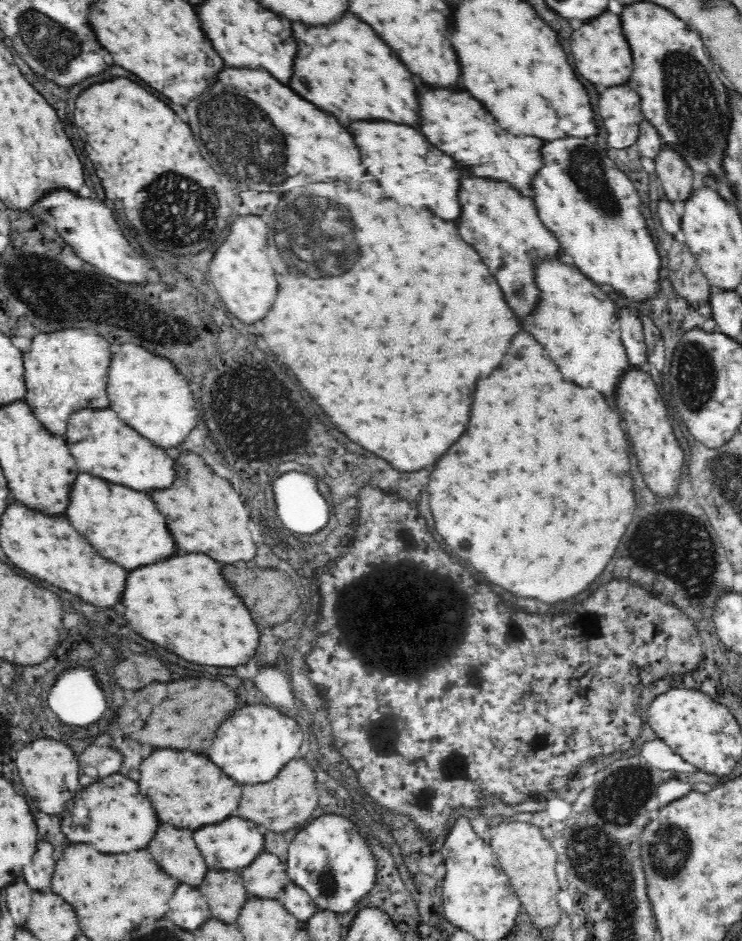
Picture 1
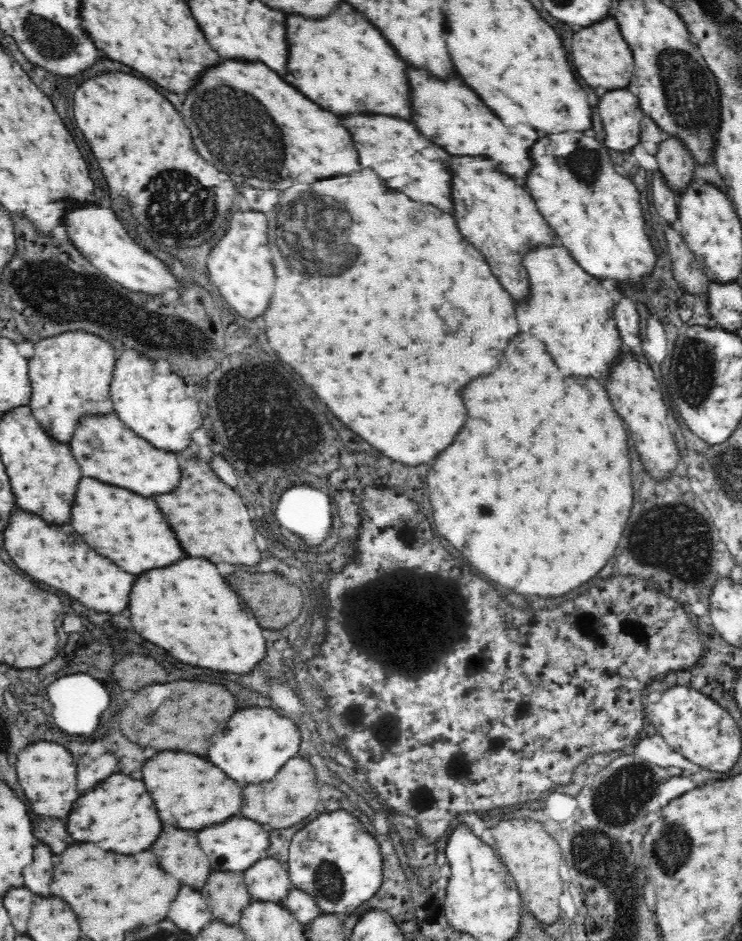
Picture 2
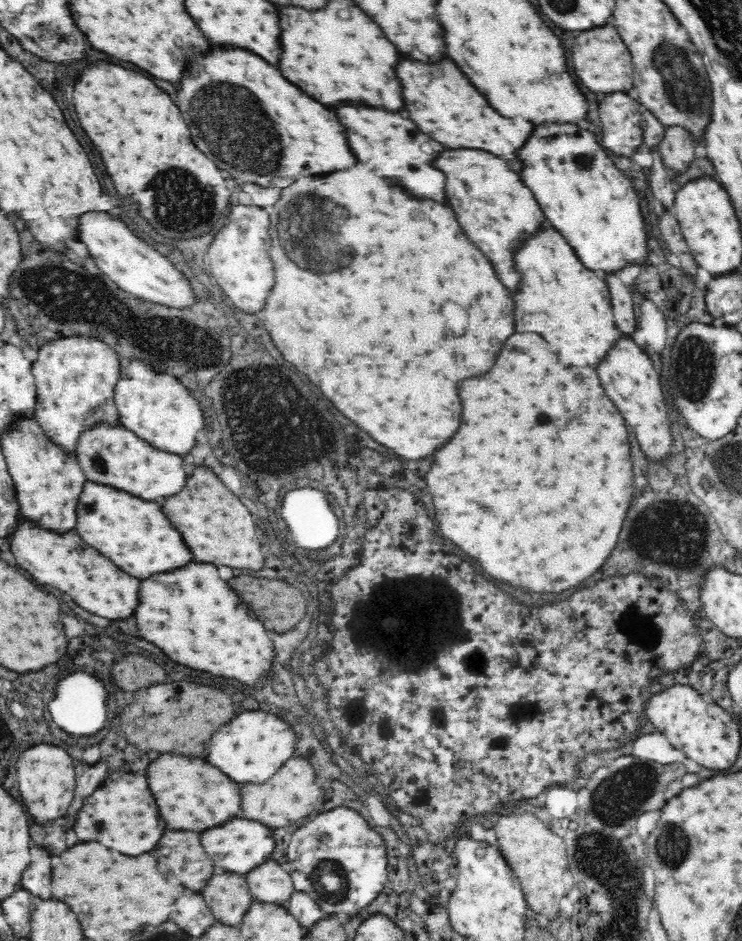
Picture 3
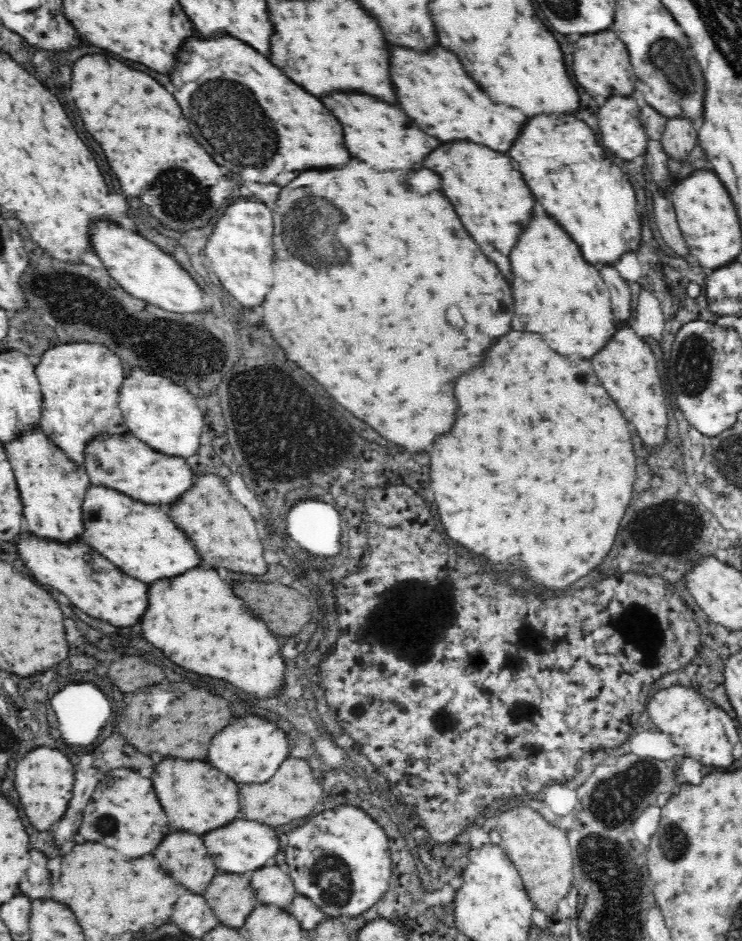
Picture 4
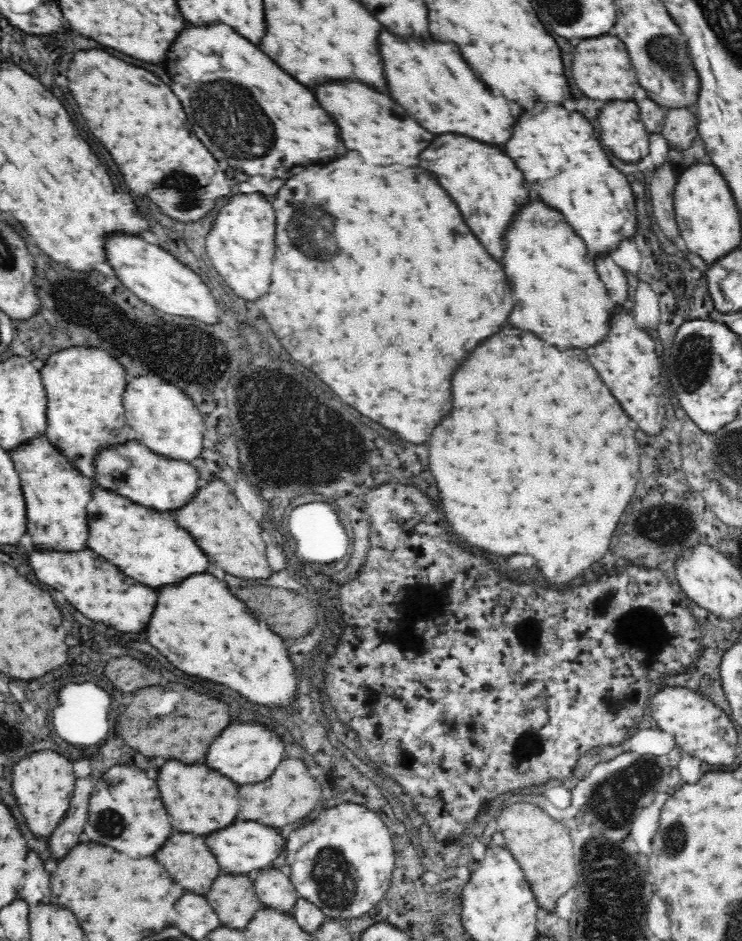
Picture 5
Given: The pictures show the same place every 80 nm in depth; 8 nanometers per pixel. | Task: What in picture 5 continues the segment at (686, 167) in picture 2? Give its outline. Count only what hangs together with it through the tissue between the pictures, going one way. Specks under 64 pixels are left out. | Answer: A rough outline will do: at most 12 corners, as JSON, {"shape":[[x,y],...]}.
{"shape":[[687,106],[667,108],[661,132],[683,151],[697,136],[697,115]]}

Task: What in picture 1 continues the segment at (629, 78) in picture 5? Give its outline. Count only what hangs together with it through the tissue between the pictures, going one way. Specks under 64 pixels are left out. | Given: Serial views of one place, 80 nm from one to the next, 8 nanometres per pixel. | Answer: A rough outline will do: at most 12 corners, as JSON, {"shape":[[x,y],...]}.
{"shape":[[616,14],[572,34],[580,76],[592,84],[630,80],[632,54]]}

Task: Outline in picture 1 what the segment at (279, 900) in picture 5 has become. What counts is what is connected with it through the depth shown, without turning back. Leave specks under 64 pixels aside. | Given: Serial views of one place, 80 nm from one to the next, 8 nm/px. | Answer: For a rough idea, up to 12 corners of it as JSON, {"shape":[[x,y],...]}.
{"shape":[[274,854],[258,856],[242,878],[248,894],[276,900],[291,880]]}

